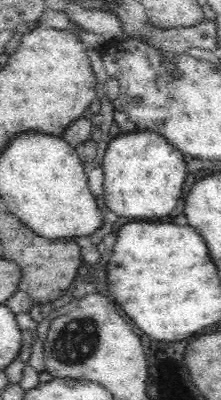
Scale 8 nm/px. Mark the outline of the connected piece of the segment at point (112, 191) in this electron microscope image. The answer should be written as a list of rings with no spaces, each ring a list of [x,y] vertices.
[[[150,130],[120,133],[111,138],[103,157],[101,165],[104,170],[103,198],[108,206],[118,217],[134,217],[134,219],[152,219],[152,217],[166,217],[174,211],[176,203],[182,199],[182,185],[186,179],[186,163],[182,153],[172,147],[163,135]]]

